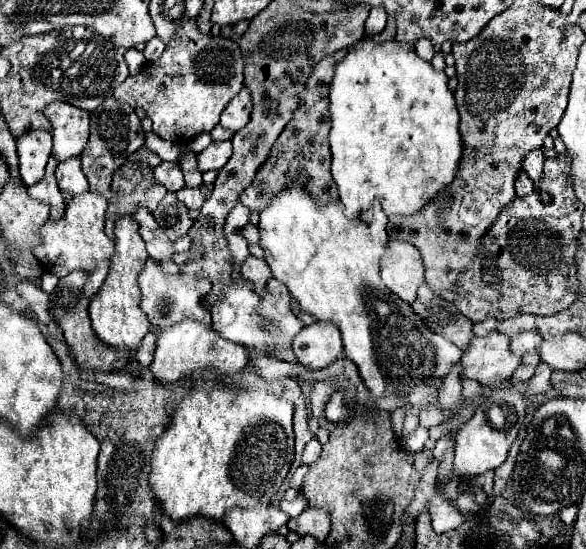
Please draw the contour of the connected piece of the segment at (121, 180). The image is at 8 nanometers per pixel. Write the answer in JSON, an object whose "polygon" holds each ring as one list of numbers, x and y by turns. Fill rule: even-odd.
{"polygon":[[123,165,111,181,111,191,115,200,109,204,106,212,105,233,109,238,114,238,114,225,116,216,129,215,137,211,137,207,147,207,155,211,159,201,167,195,167,189,157,183,151,173,151,167,143,165]]}

